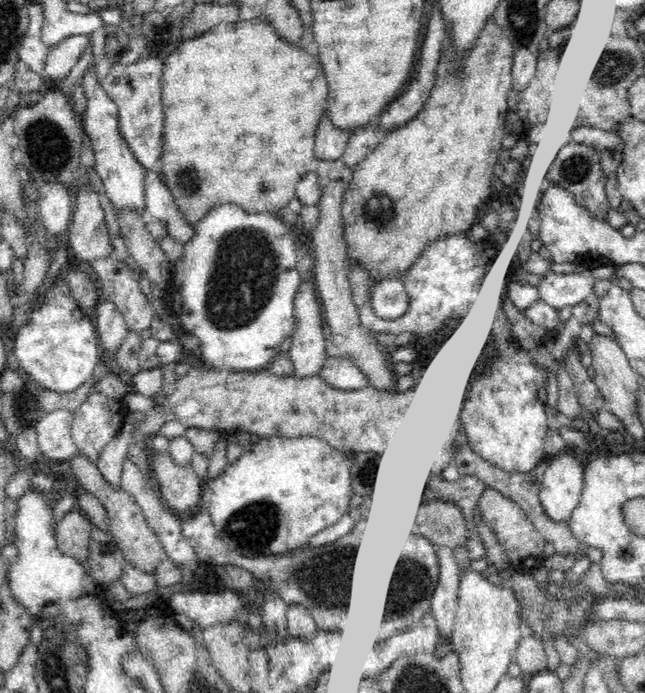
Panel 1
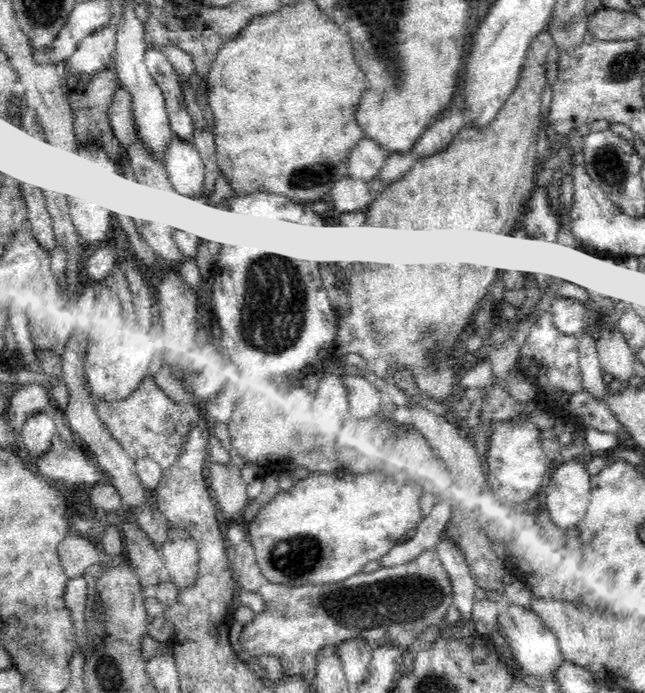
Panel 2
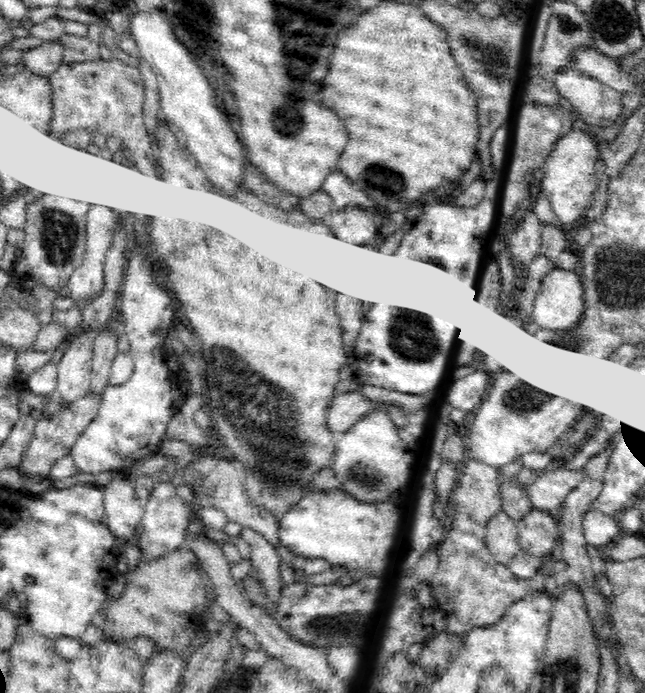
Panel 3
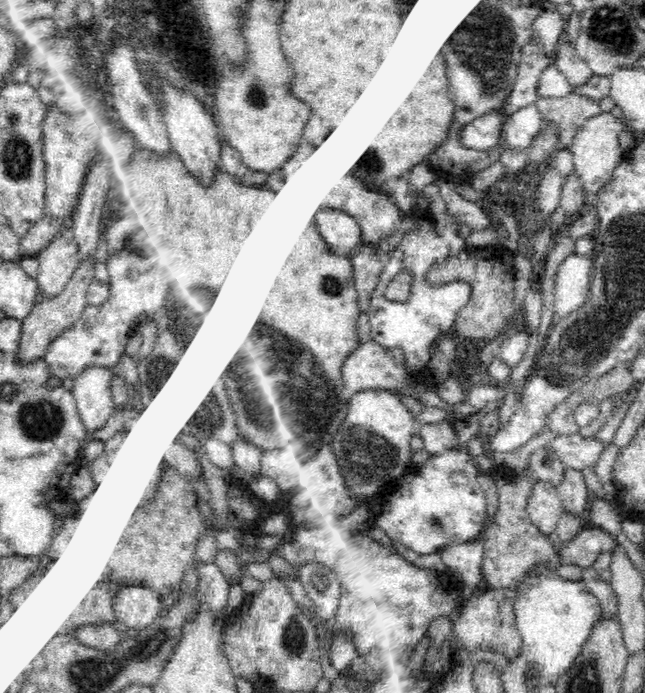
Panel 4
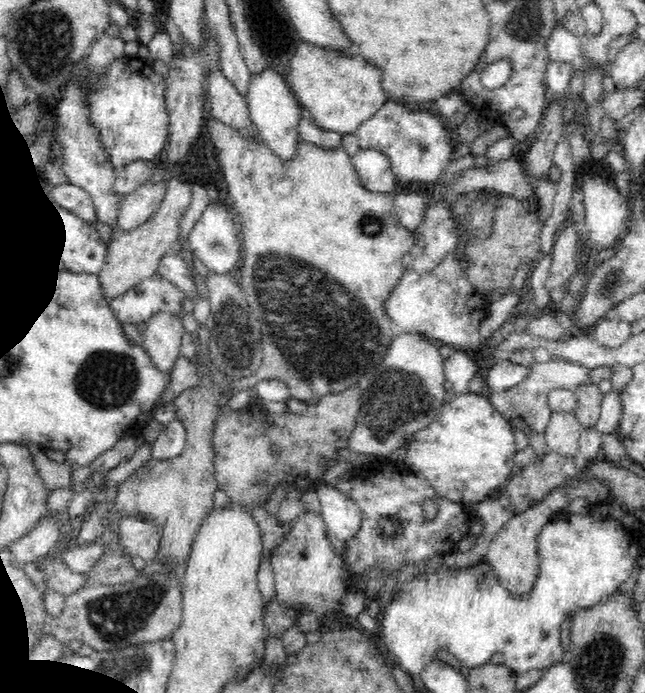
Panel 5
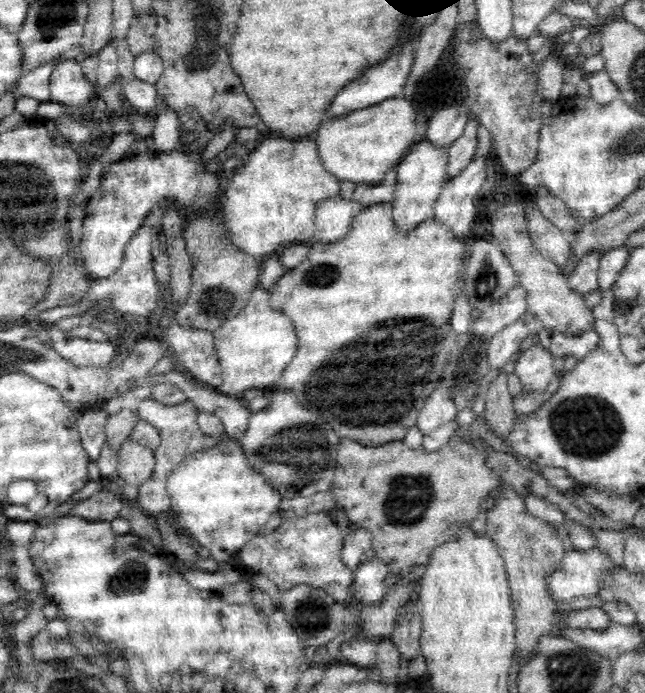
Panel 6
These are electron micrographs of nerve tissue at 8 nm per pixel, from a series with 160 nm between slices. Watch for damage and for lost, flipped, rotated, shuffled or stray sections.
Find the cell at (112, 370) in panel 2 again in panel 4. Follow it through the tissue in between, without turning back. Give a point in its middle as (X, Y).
(571, 283)

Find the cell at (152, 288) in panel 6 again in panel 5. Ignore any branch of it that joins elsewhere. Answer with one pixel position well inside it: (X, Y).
(562, 269)

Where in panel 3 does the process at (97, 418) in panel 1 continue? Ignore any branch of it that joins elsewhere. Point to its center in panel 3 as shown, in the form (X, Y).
(644, 249)

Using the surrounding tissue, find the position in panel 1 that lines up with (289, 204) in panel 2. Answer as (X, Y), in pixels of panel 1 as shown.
(249, 206)

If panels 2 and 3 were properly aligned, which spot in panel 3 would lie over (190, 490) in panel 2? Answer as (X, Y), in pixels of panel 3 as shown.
(485, 489)

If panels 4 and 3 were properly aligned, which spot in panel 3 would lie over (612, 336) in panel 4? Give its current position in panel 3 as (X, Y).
(592, 337)

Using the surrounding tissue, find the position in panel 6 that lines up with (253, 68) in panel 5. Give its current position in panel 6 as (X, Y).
(453, 117)

